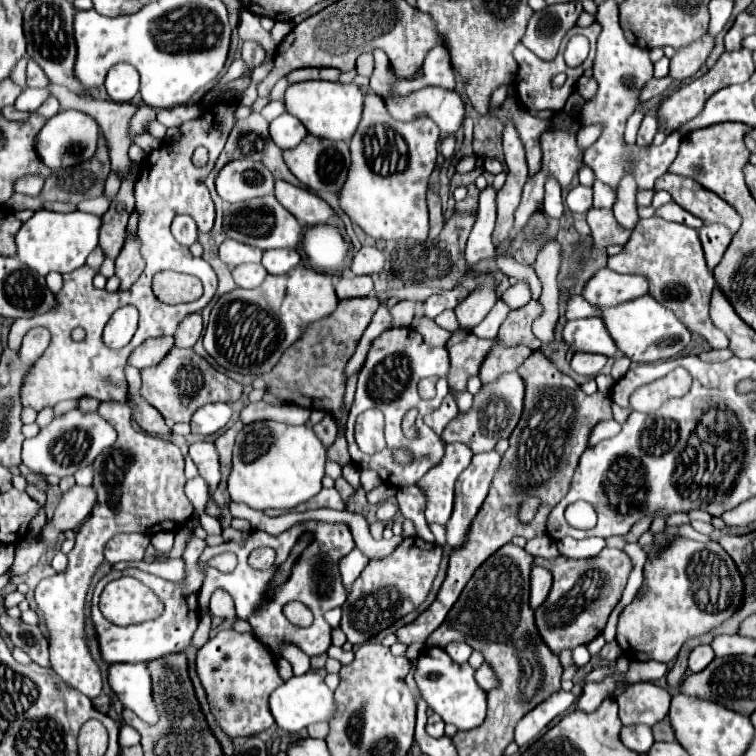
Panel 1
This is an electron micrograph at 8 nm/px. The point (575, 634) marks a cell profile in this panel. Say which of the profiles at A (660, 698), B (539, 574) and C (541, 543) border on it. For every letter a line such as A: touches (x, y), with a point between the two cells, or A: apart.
A: apart
B: touches (551, 585)
C: touches (550, 558)

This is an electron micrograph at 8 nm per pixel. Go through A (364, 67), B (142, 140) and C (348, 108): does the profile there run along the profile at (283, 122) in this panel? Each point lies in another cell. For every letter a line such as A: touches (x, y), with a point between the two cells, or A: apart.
A: apart
B: apart
C: touches (299, 120)

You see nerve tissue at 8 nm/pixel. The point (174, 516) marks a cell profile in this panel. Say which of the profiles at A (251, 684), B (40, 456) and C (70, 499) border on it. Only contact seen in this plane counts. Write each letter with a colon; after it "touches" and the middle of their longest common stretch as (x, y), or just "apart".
A: apart
B: touches (113, 429)
C: touches (92, 509)

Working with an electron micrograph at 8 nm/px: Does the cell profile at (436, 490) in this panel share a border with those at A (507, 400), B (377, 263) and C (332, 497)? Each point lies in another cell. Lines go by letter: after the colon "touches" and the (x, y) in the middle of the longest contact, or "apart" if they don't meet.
A: touches (462, 443)
B: apart
C: apart

